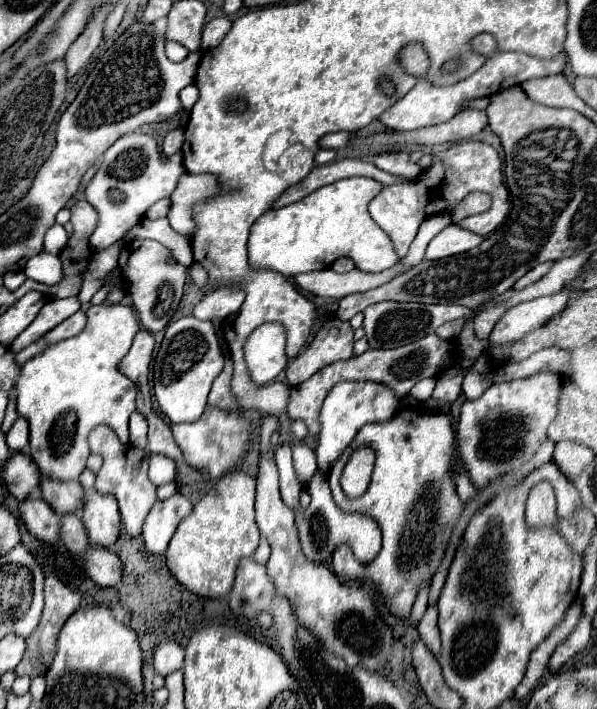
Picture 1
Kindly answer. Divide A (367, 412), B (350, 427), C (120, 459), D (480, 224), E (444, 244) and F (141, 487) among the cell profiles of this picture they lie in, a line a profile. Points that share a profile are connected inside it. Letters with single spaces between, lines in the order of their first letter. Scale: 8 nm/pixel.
A B
C F
D
E

